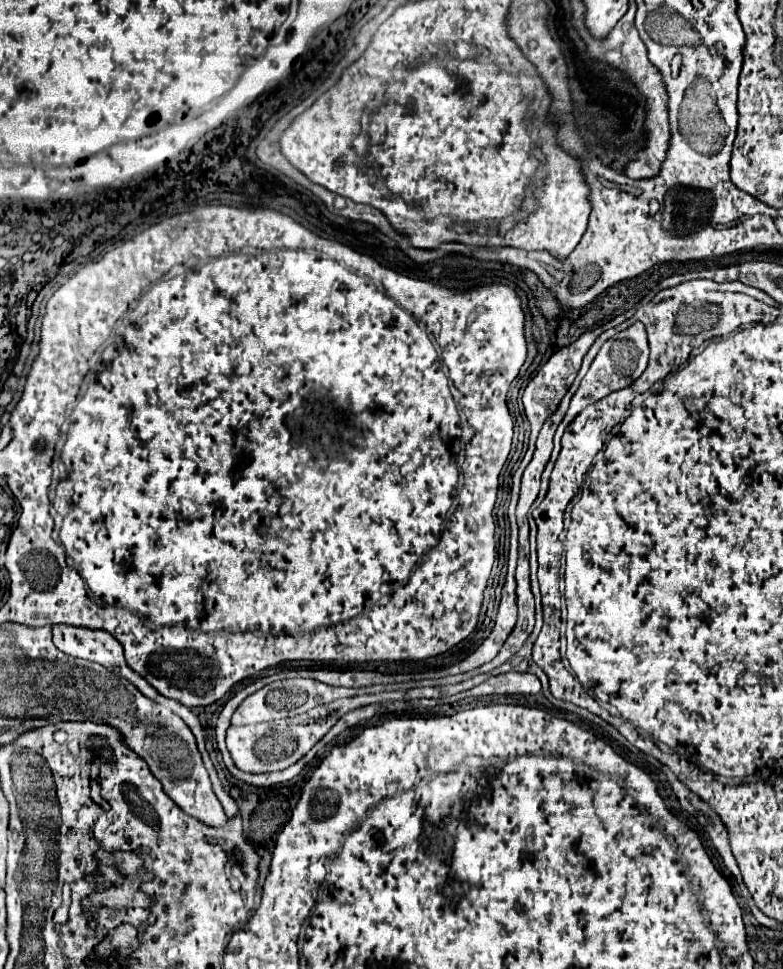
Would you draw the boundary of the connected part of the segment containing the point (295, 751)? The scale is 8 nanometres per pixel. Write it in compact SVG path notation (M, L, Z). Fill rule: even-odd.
M377 693L377 695L359 695L351 699L337 699L327 705L317 705L309 709L307 713L301 713L297 717L287 717L279 721L269 721L269 723L259 723L259 725L243 725L235 727L231 725L227 729L227 749L231 753L231 759L237 769L245 773L269 773L269 771L281 771L291 767L295 761L299 761L345 713L373 705L373 703L385 703L393 695L391 693Z

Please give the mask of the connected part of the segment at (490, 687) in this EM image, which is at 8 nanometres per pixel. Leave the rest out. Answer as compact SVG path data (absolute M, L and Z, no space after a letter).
M509 671L505 675L489 677L485 683L473 687L471 691L463 693L463 697L483 697L483 695L535 695L541 691L541 682L533 673L517 673Z

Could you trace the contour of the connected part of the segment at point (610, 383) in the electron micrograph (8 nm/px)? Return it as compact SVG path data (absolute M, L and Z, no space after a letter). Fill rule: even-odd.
M633 323L631 327L627 327L625 331L617 333L615 337L611 337L609 341L603 343L603 347L599 349L595 361L591 363L587 375L583 377L577 393L573 395L571 399L571 405L569 405L569 411L565 415L565 419L561 421L557 433L555 433L555 449L559 449L559 437L563 435L565 427L579 415L579 411L583 411L587 405L607 397L609 393L617 391L617 389L623 389L623 387L629 387L647 367L647 357L649 357L649 345L647 345L647 333L645 333L645 325L643 323Z

